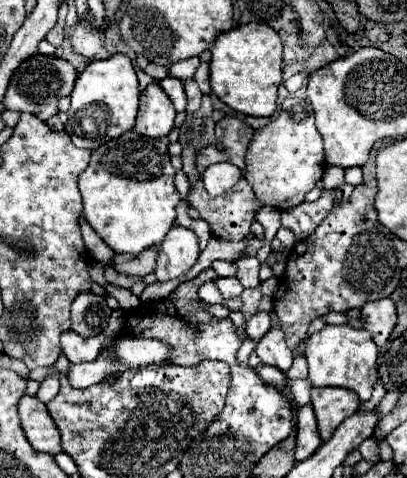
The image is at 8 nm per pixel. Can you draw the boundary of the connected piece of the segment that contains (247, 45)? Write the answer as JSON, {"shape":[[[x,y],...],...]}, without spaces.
{"shape":[[[242,24],[224,32],[212,46],[210,60],[212,92],[232,110],[248,116],[272,116],[278,86],[282,84],[282,42],[266,24]]]}

